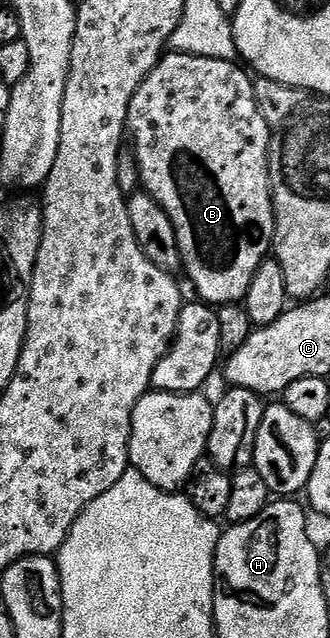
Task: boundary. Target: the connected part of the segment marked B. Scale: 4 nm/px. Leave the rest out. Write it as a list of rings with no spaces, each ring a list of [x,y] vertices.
[[[178,53],[164,54],[157,66],[147,74],[145,81],[141,81],[137,93],[133,93],[133,101],[129,101],[127,131],[130,142],[131,139],[135,142],[133,150],[136,164],[139,166],[139,182],[142,190],[146,194],[152,195],[165,209],[165,213],[169,213],[169,221],[173,221],[173,229],[177,233],[177,245],[183,258],[182,270],[187,271],[188,277],[191,278],[191,283],[195,286],[196,293],[199,294],[196,296],[208,305],[226,305],[228,303],[242,304],[243,298],[247,295],[245,306],[252,324],[255,327],[273,325],[273,321],[277,321],[277,317],[281,317],[284,311],[288,310],[289,300],[285,289],[285,272],[281,269],[278,259],[269,257],[275,242],[275,210],[271,200],[270,156],[273,129],[265,121],[265,117],[261,117],[261,109],[257,105],[257,97],[255,96],[255,79],[238,62],[229,59],[214,59],[213,57],[197,57],[196,55],[180,55]]]

